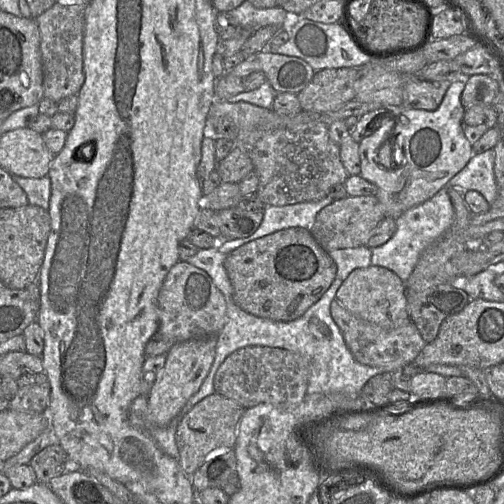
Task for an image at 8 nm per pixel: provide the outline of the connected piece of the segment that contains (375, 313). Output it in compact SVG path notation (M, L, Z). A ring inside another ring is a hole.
M370 265L357 268L341 283L335 300L358 318L385 329L395 329L412 322L407 310L404 282L392 271Z

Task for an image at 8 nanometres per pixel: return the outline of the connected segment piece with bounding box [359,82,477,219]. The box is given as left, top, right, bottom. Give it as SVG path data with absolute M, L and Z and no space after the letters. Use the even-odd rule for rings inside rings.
M452 82L441 104L434 111L404 109L401 104L401 108L397 111L397 118L384 117L381 120L381 125L359 143L361 166L359 176L377 187L376 198L383 207L385 217L396 219L408 209L432 198L440 189L447 186L449 180L467 165L474 154L477 154L474 153L472 144L465 137L463 130L465 108L461 103L461 94L464 88L465 83ZM388 141L389 144L392 142L391 157L394 157L394 153L395 156L397 156L397 153L399 154L397 165L394 165L394 161L389 158L389 164L393 167L384 167L383 162L379 160L380 151L384 150L384 161L386 162Z

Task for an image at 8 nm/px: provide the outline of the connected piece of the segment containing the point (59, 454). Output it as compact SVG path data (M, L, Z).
M50 445L37 453L30 461L36 480L47 484L68 471L70 459L59 445Z

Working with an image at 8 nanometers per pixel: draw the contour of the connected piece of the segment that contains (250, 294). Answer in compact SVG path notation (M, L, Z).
M301 227L278 230L251 240L229 254L224 267L233 288L234 302L245 312L274 321L298 319L332 284L335 262L310 231Z

